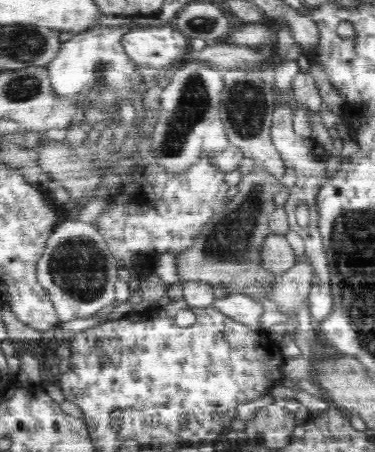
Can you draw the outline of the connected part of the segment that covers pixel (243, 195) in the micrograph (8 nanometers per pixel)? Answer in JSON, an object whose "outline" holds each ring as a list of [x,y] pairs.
{"outline":[[[254,167],[254,170],[241,177],[238,192],[229,201],[225,211],[214,214],[201,229],[199,237],[176,259],[179,283],[187,281],[204,282],[213,287],[222,285],[227,293],[244,293],[267,308],[272,308],[266,297],[275,285],[275,276],[261,265],[261,246],[265,238],[271,234],[269,218],[275,211],[274,195],[283,186],[268,171]]]}

